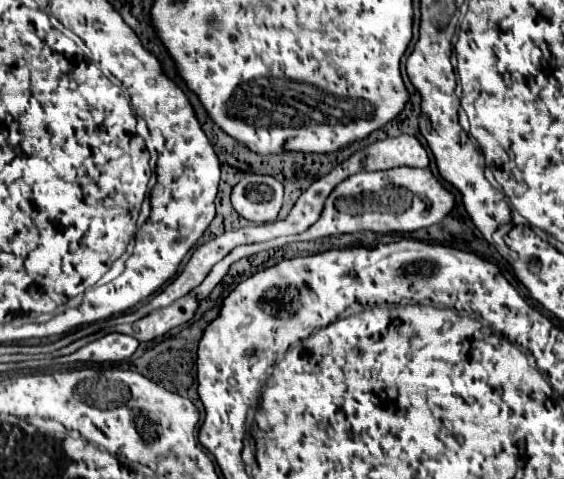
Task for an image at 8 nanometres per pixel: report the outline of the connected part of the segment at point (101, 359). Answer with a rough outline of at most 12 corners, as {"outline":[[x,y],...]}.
{"outline":[[109,333],[58,365],[74,361],[123,361],[137,349],[137,339]]}

